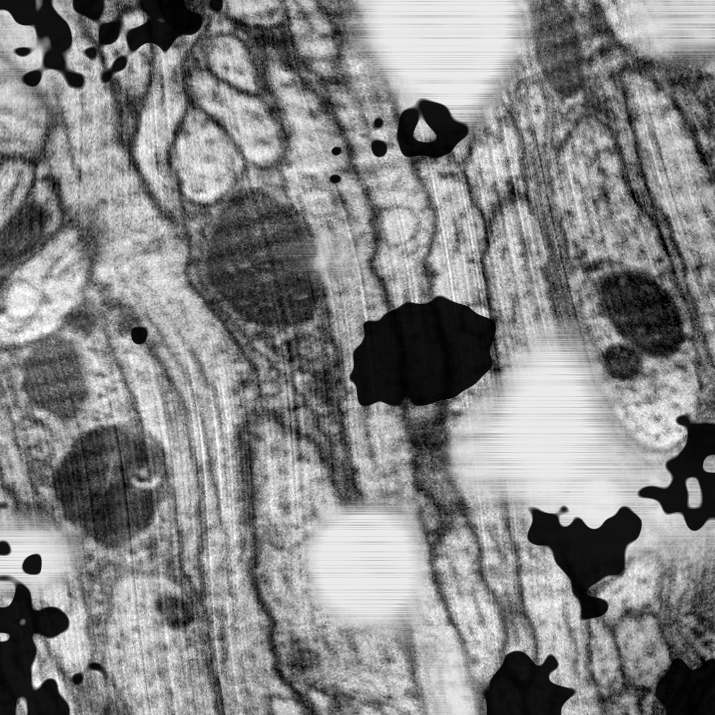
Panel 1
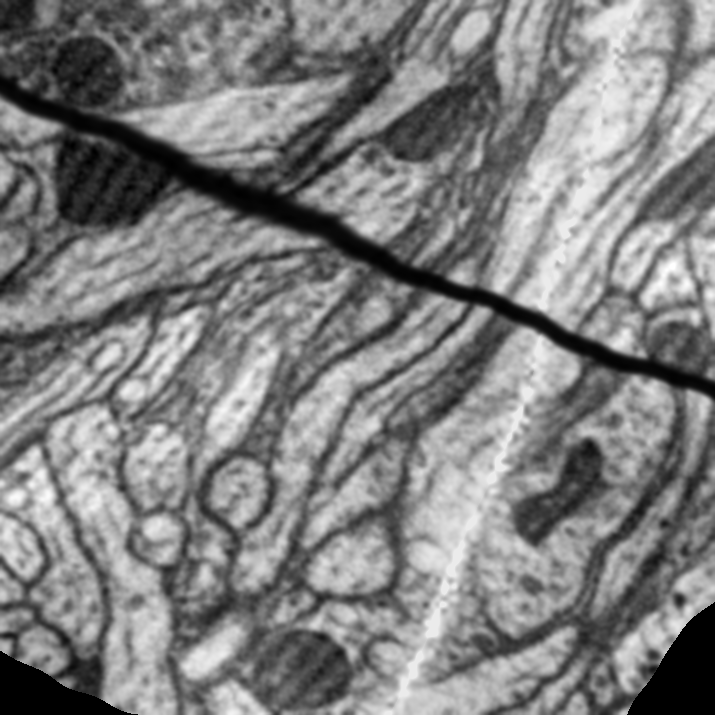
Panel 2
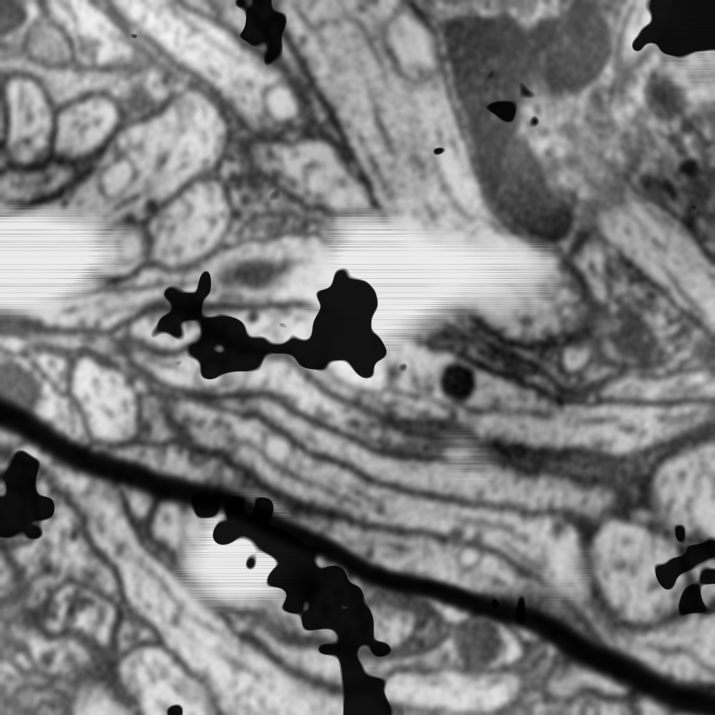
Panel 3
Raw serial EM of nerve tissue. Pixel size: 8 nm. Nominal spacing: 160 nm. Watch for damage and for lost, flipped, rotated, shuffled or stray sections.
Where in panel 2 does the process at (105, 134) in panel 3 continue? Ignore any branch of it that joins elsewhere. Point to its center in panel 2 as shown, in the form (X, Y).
(14, 541)

